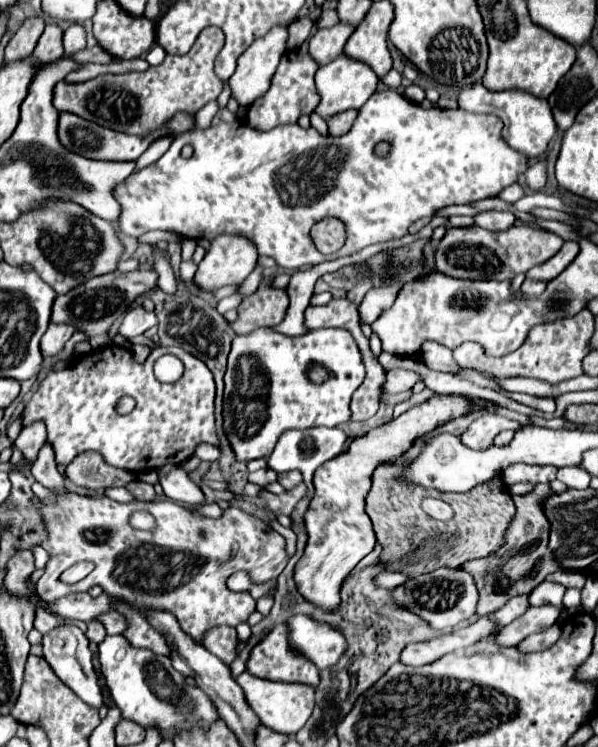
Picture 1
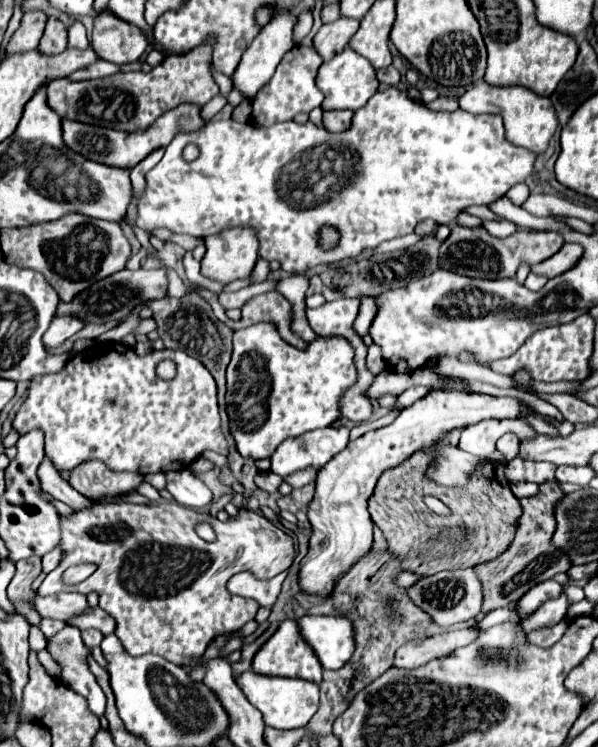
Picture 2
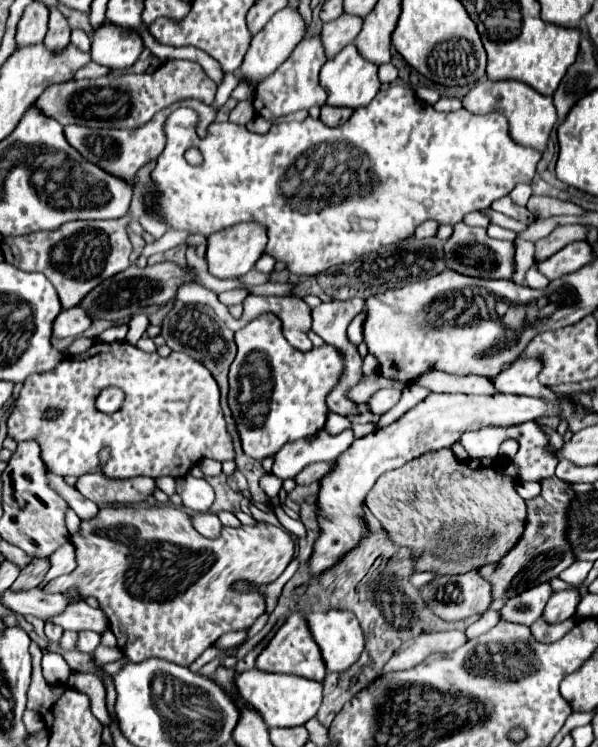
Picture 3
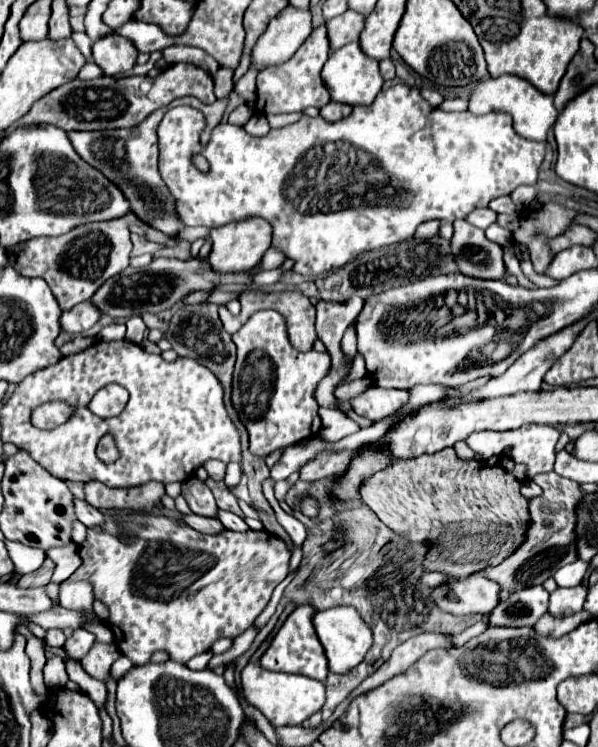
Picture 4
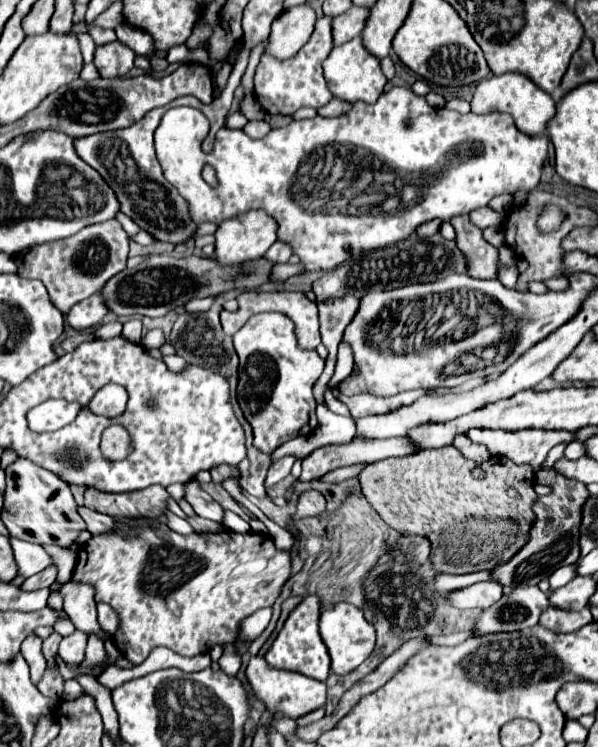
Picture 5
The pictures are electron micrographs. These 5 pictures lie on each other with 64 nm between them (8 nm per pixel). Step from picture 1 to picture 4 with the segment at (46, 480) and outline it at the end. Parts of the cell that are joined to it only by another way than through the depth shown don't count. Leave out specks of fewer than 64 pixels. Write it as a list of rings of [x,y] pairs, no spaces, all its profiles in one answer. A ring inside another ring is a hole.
[[[74,500],[74,506],[76,506],[76,516],[78,520],[86,526],[86,528],[94,528],[94,526],[100,526],[104,524],[104,514],[96,508],[92,508],[90,504],[82,502],[82,500]]]

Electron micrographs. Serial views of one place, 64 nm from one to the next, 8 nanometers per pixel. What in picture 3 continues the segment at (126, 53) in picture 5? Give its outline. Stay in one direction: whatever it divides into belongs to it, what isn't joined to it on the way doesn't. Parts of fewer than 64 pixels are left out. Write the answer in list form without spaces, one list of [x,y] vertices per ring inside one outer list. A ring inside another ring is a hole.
[[[104,24],[92,36],[92,60],[110,70],[130,68],[138,60],[142,48],[140,36],[126,28],[112,28],[112,24]]]

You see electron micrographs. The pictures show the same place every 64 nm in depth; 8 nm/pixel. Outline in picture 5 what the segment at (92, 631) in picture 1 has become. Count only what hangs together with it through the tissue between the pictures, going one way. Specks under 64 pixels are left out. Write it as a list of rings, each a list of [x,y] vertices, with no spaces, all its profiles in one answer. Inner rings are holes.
[[[74,630],[70,636],[64,636],[58,646],[58,656],[64,660],[64,664],[82,664],[84,662],[84,648],[86,648],[88,636],[80,630]]]

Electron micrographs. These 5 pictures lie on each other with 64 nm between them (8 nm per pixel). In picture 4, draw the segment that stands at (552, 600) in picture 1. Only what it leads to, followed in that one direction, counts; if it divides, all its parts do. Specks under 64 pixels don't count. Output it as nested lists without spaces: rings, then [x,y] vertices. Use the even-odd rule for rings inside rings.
[[[542,586],[512,592],[488,614],[488,626],[534,626],[548,610],[548,592]]]

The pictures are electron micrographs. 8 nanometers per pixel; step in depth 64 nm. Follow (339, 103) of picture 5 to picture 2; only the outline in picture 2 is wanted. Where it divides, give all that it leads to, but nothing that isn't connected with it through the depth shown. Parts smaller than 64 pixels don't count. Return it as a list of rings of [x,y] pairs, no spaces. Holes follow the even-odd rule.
[[[330,110],[330,112],[324,112],[322,122],[328,132],[342,132],[352,122],[352,116],[354,116],[352,110]]]

